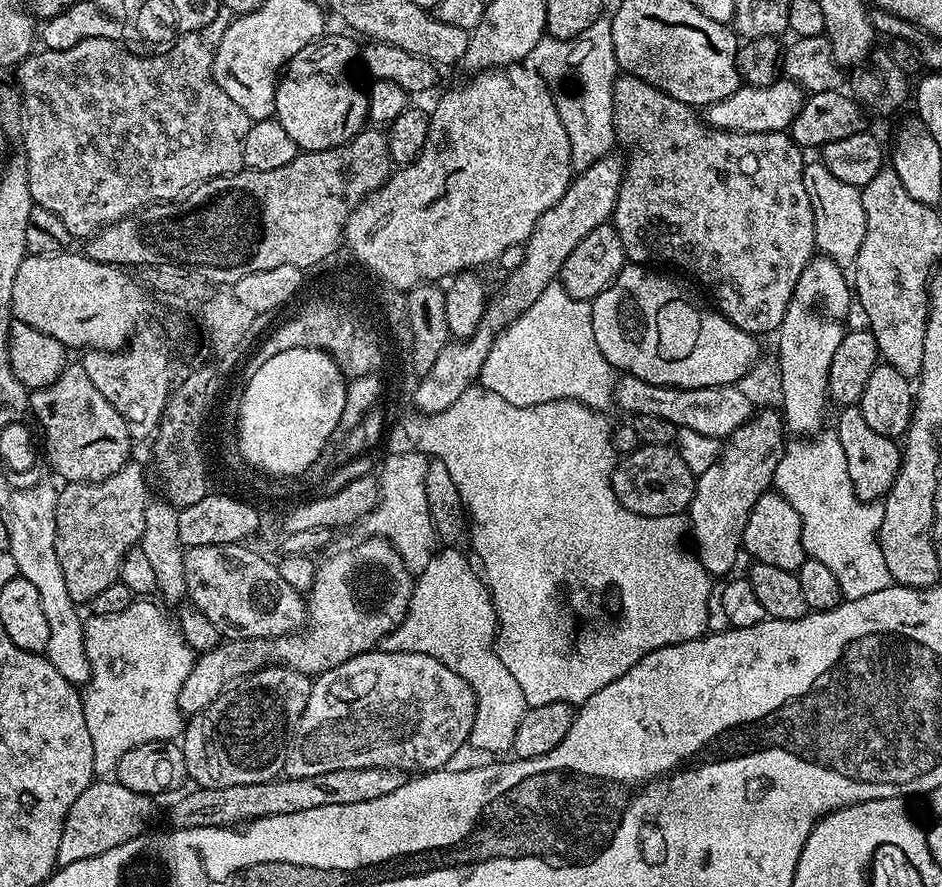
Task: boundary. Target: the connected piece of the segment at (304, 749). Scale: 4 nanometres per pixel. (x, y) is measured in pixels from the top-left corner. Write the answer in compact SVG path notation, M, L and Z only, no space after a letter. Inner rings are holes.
M373 650L363 652L330 670L321 672L312 680L310 698L306 698L306 710L302 718L296 724L296 730L292 743L288 746L288 757L284 763L283 775L285 777L310 778L311 775L326 774L334 770L362 770L363 768L396 768L407 774L423 774L443 769L452 760L452 755L468 744L468 735L474 726L474 714L476 713L476 695L470 685L454 670L450 670L438 658L430 658L430 654L418 654L417 652L385 652Z

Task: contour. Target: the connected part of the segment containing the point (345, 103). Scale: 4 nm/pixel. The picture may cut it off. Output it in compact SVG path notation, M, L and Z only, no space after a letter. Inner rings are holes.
M325 34L319 40L310 42L288 63L282 75L276 81L276 110L274 119L286 129L286 134L294 138L297 149L306 152L330 150L334 146L342 146L359 132L363 132L368 120L368 98L363 91L359 92L348 81L348 67L352 59L357 59L358 44L351 40L353 37L331 36Z

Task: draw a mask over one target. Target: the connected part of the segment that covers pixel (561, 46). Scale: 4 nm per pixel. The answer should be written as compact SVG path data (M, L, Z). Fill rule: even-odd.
M601 18L580 34L565 40L559 40L545 34L533 48L530 57L531 67L544 81L545 88L552 94L552 101L566 128L566 138L570 138L570 158L576 172L585 172L594 162L613 151L612 144L617 143L616 128L612 125L612 83L618 75L618 65L614 54L611 19Z

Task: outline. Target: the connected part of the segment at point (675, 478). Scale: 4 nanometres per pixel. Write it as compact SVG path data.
M641 443L638 450L623 457L612 472L612 485L618 502L634 514L646 516L687 513L696 489L696 477L682 462L675 447Z

